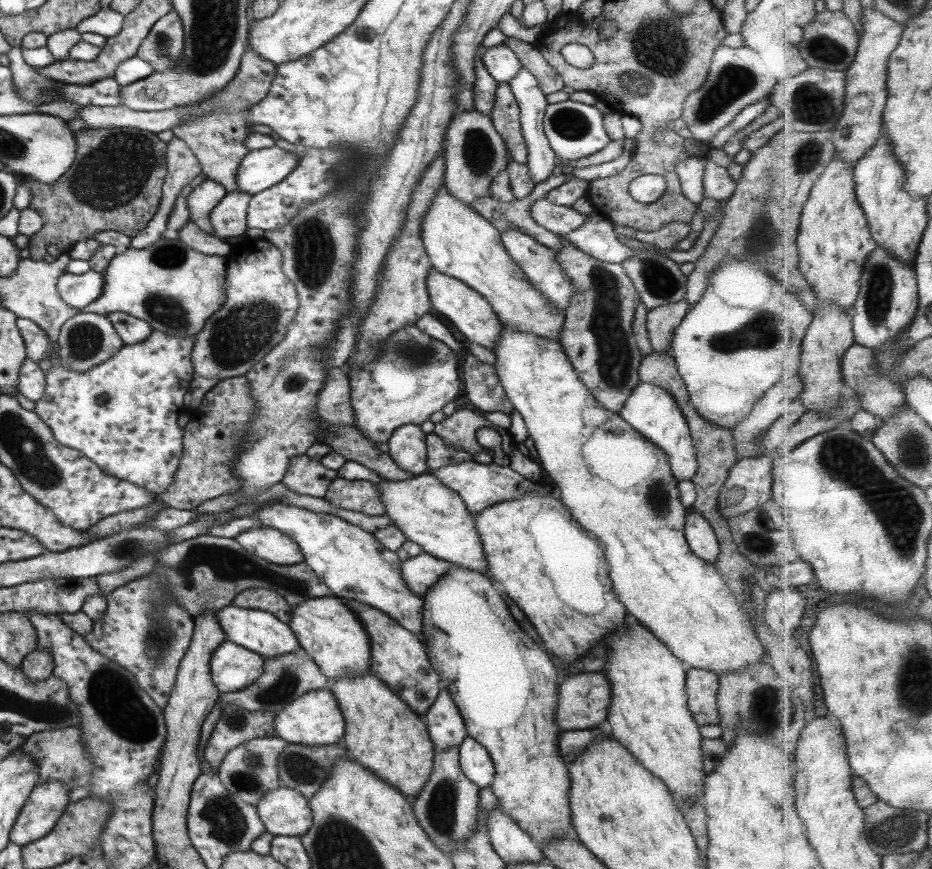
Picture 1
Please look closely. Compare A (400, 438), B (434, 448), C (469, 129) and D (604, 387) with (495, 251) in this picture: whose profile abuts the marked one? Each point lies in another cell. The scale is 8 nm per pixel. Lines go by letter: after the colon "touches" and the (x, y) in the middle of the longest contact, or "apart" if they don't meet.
A: apart
B: apart
C: touches (454, 197)
D: touches (561, 328)

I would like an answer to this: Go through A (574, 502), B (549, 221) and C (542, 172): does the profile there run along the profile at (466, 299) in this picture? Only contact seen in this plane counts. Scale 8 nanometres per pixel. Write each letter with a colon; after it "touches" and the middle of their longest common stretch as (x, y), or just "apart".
A: touches (498, 337)
B: apart
C: apart

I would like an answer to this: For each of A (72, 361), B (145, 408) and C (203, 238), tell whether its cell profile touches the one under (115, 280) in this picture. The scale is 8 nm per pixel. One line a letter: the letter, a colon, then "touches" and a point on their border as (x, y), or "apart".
A: touches (93, 312)
B: touches (172, 335)
C: touches (199, 251)

